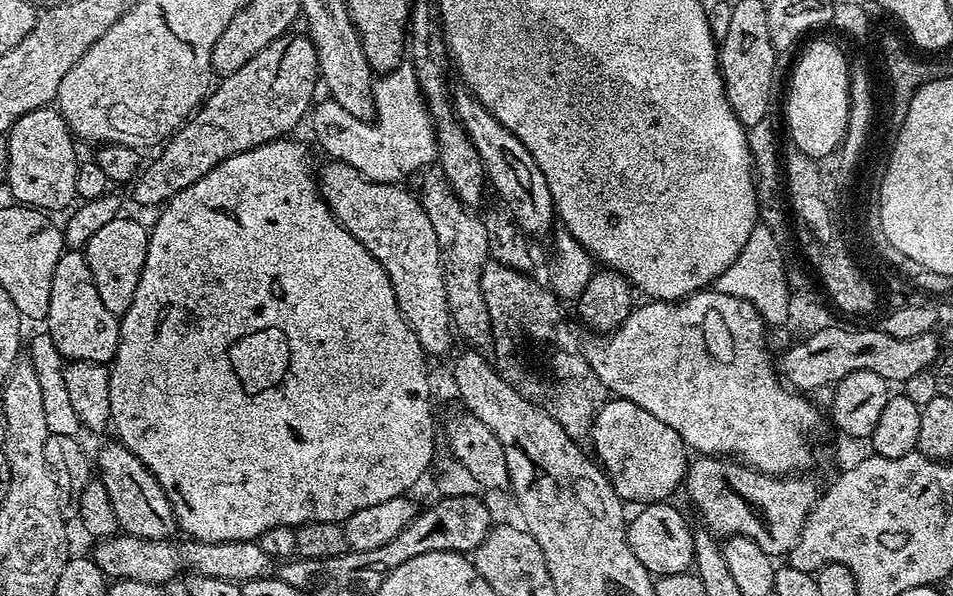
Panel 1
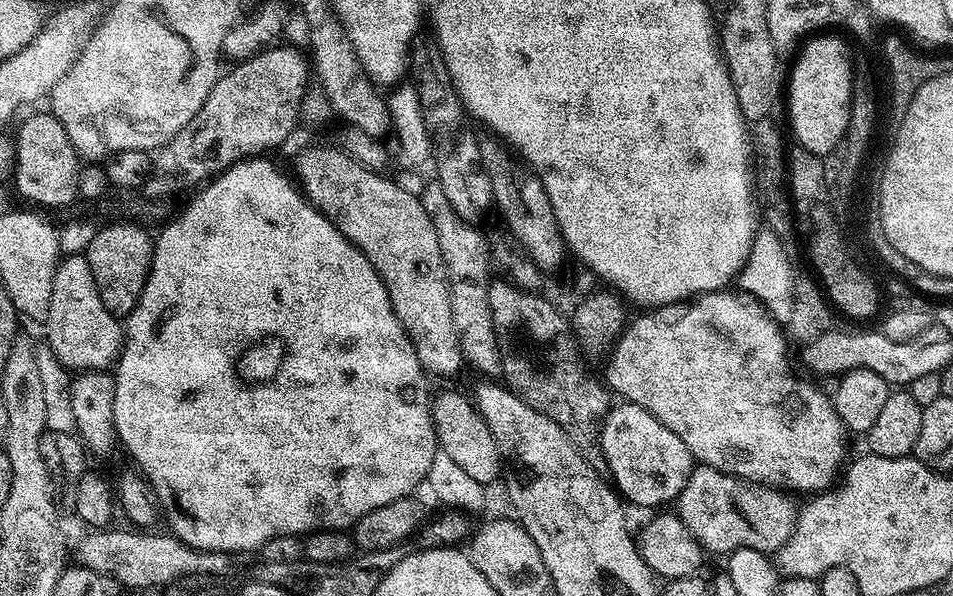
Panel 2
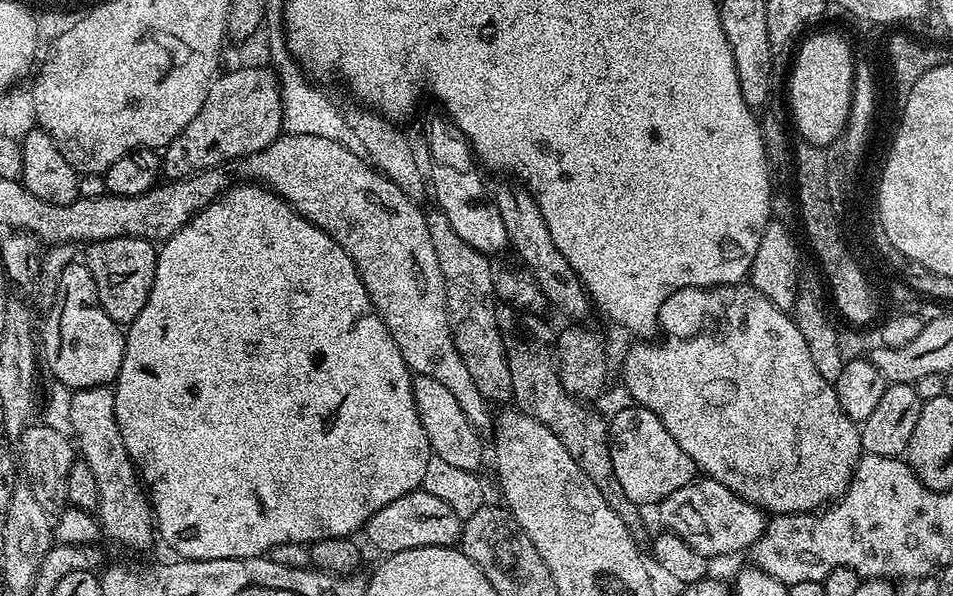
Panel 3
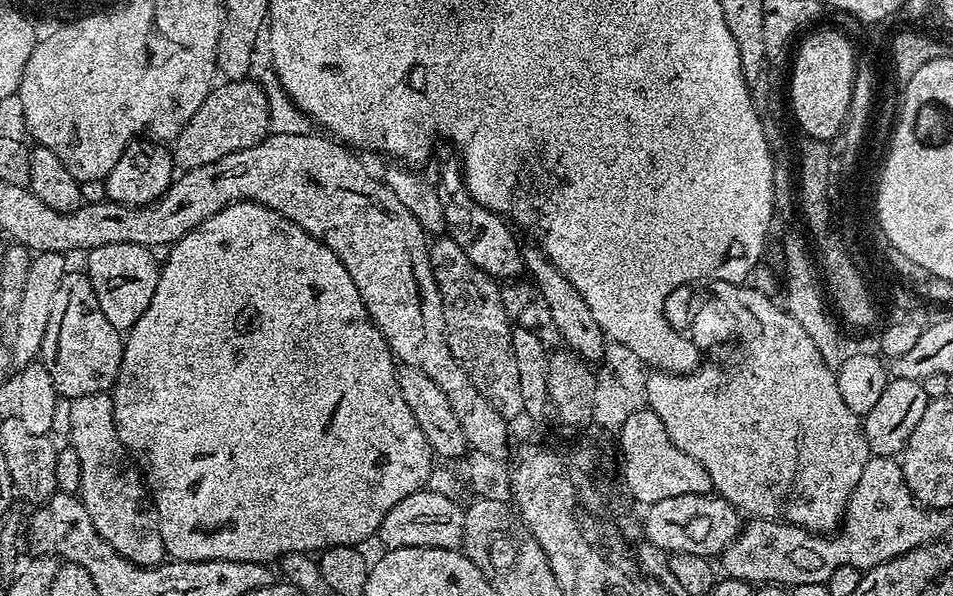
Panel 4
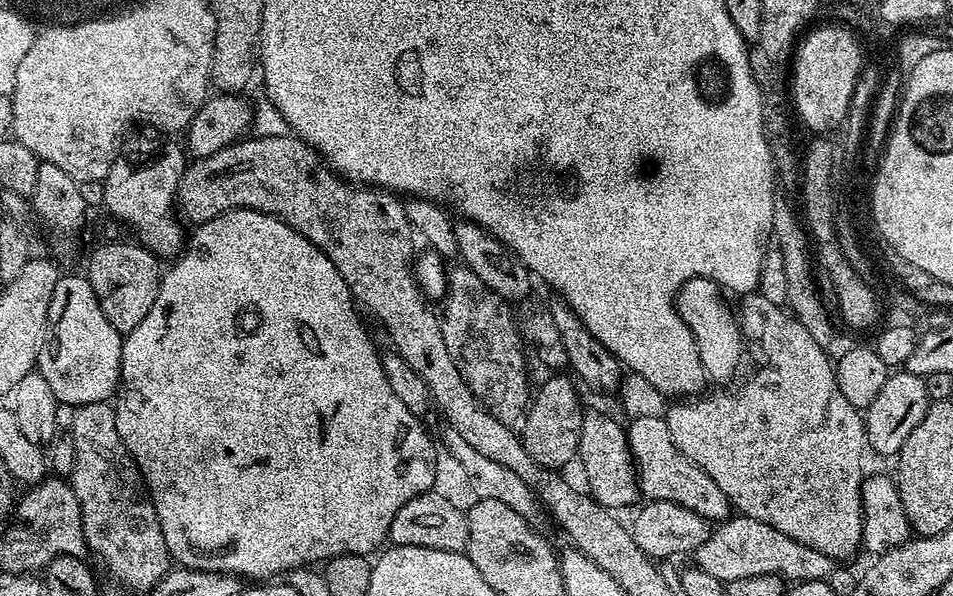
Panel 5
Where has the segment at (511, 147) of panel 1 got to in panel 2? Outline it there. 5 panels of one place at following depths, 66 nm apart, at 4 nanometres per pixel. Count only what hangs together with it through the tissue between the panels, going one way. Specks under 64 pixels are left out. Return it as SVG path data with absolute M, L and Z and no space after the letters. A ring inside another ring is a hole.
M487 142L481 143L480 145L480 153L482 154L482 162L484 163L484 169L486 170L486 174L490 174L490 186L492 187L492 202L495 208L495 211L498 213L500 211L500 216L504 219L504 224L507 231L514 237L515 240L521 244L526 250L526 254L529 256L531 260L534 261L540 267L541 272L545 274L551 274L551 272L556 272L560 267L564 264L564 259L569 259L570 253L568 251L568 245L565 244L564 239L562 238L562 234L558 230L558 222L554 218L554 210L550 206L550 198L546 198L546 190L542 186L542 182L537 178L529 169L528 165L521 162L503 143L500 142L492 142L496 144L487 144Z

